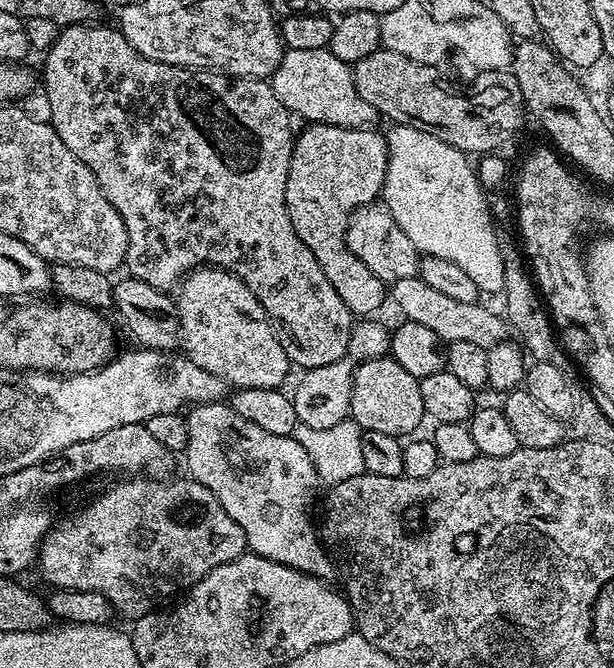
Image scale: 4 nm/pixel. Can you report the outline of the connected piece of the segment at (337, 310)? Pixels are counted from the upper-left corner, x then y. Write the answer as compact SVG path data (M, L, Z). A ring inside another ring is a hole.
M87 23L74 24L65 27L63 31L57 35L55 42L51 48L47 49L46 55L48 56L44 60L44 96L48 99L48 112L50 117L50 123L52 129L58 134L58 138L62 138L62 142L68 149L74 153L80 161L88 167L96 175L96 182L99 184L100 189L104 192L104 196L114 206L114 210L118 210L118 214L124 219L124 225L126 226L126 234L128 235L128 245L126 246L126 258L124 264L127 270L133 277L141 280L142 283L148 283L151 287L159 290L166 289L167 284L175 285L177 281L181 279L185 274L192 271L197 266L215 266L223 268L225 272L231 272L233 276L236 276L241 280L249 290L258 298L258 302L264 308L264 315L268 317L273 330L276 332L278 342L282 346L282 350L289 358L289 361L293 365L296 364L300 367L300 370L307 370L310 368L317 368L318 366L326 366L327 364L333 364L339 360L345 359L348 355L348 343L352 337L352 330L354 327L354 317L352 311L346 306L346 302L342 302L342 298L338 298L338 290L334 290L334 286L330 286L330 278L326 278L326 274L322 274L322 266L318 266L318 258L314 258L314 254L310 254L310 250L302 242L302 238L298 238L298 234L294 230L294 226L290 222L290 214L288 213L288 207L286 206L286 178L288 177L288 171L290 170L290 162L292 161L292 149L294 147L294 131L292 132L292 124L290 119L290 113L279 98L274 94L271 83L264 78L233 78L223 74L217 74L211 70L193 70L191 68L179 68L173 64L163 64L162 62L154 62L150 58L146 58L142 54L138 54L138 50L134 50L134 46L130 46L130 42L123 34L119 32L115 27L112 28L88 28Z

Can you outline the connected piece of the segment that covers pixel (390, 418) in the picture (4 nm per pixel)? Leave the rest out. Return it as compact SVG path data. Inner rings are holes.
M391 358L379 360L366 360L355 365L352 374L352 406L350 416L359 424L364 432L377 432L378 434L390 434L397 438L404 438L407 432L412 432L420 424L420 419L425 419L424 403L420 393L420 380L411 376L398 362Z

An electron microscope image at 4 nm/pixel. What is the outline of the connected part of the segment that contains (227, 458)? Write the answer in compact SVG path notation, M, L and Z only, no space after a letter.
M224 402L197 404L187 413L188 439L186 456L191 479L206 486L216 495L218 502L234 518L234 522L244 532L247 547L257 556L264 556L284 564L288 568L296 568L306 576L328 578L334 572L334 564L324 551L325 545L321 537L312 529L312 520L308 511L312 508L312 499L316 496L318 477L316 467L306 454L306 450L292 436L266 434L262 426L254 426L254 422L246 422L233 412Z

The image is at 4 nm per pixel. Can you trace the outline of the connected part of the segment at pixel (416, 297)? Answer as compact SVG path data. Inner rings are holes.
M419 275L401 280L393 280L390 284L390 300L405 312L407 319L414 324L427 326L434 330L442 342L478 342L486 350L494 344L505 339L505 321L495 316L488 308L483 308L483 303L467 304L454 302L454 298L446 298L446 294L438 294L434 286L426 286L426 282ZM504 323L504 324L503 324Z

